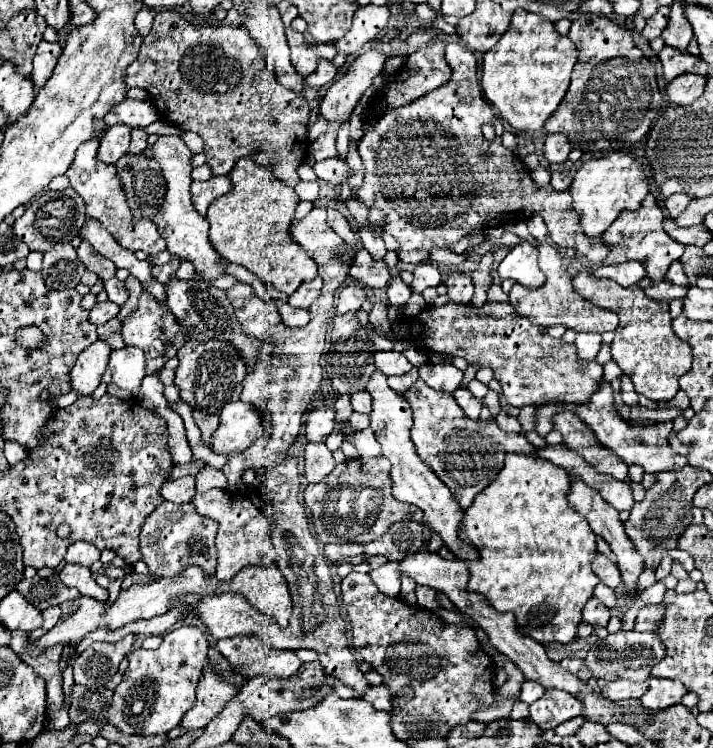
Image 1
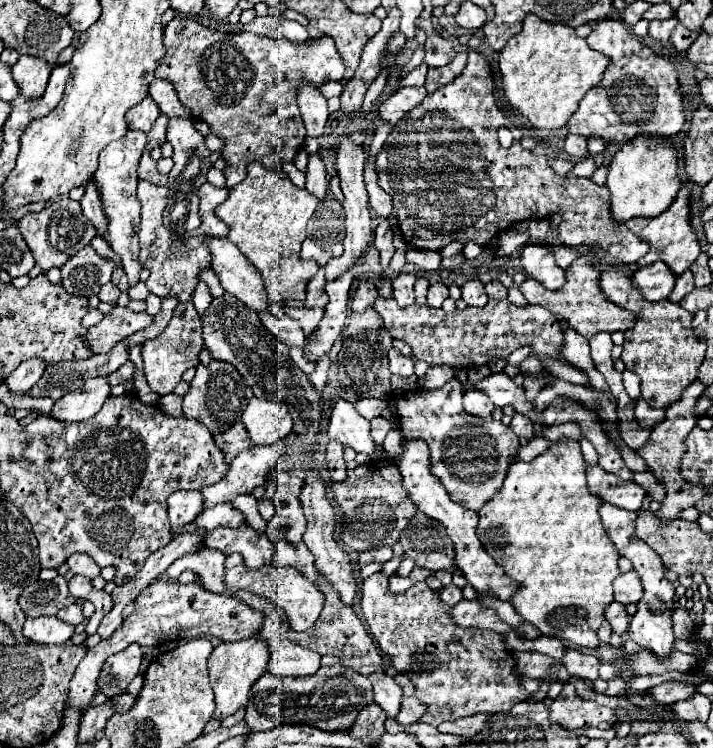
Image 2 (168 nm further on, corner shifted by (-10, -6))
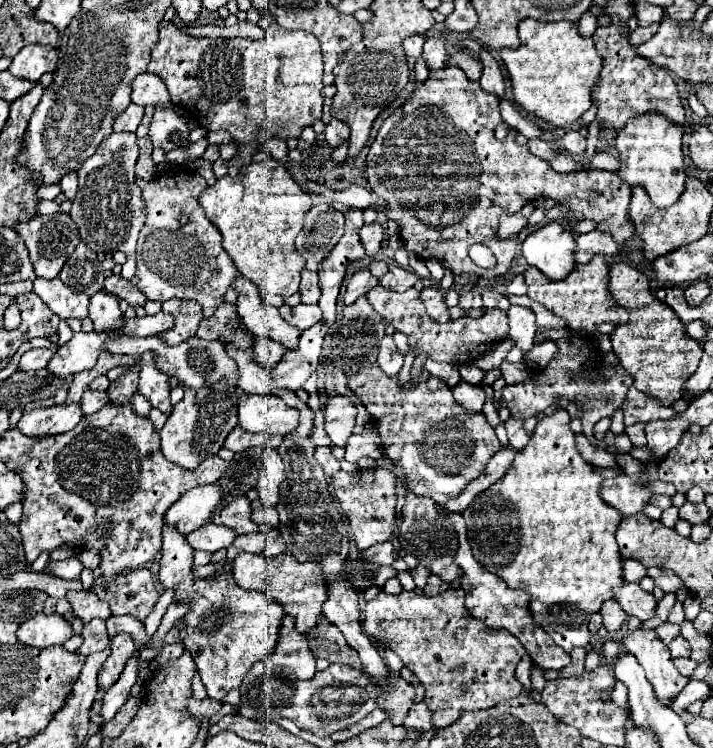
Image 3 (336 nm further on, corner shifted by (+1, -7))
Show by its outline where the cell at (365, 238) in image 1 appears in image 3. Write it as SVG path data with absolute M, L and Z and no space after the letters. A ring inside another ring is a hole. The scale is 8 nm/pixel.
M378 222L364 224L364 228L360 230L360 240L362 240L362 246L366 248L366 256L374 256L382 248L382 240L384 240L382 224Z

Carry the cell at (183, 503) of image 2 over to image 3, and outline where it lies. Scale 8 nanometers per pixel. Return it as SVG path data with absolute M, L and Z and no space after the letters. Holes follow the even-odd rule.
M164 524L162 528L162 558L160 558L160 582L164 588L176 588L176 600L178 602L192 602L194 608L190 614L186 614L182 618L182 626L180 626L180 638L184 642L184 646L192 652L192 658L196 662L198 674L206 686L208 698L222 702L224 696L238 688L242 684L242 678L246 676L246 672L254 666L254 662L258 662L260 658L264 660L270 650L276 644L278 638L278 628L282 624L282 608L276 600L256 592L256 590L244 590L240 586L236 586L232 574L224 574L218 580L212 578L204 578L204 580L194 580L192 578L192 568L194 568L194 552L192 546L186 542L186 538L176 532L174 528L170 528L168 524Z

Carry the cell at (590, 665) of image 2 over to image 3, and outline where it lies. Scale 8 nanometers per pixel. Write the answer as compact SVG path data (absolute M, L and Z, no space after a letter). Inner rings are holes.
M440 508L440 512L446 514L446 520L454 526L454 530L458 534L458 552L454 556L454 562L462 570L460 588L466 592L466 608L468 608L468 612L474 618L482 620L490 628L506 628L510 634L514 634L522 642L522 646L528 650L528 654L532 656L532 660L534 660L536 666L540 666L544 670L562 670L564 666L568 666L572 662L570 654L566 654L558 644L554 644L554 640L540 626L536 626L532 622L532 616L530 616L530 610L528 610L530 596L524 590L508 588L504 580L500 580L496 574L492 574L486 568L482 568L474 560L472 550L470 550L470 544L466 540L466 524L464 524L462 514L448 512L444 508Z

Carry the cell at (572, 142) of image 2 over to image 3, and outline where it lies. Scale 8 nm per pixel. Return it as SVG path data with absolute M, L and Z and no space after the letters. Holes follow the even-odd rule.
M568 130L560 138L560 144L570 154L584 154L584 150L586 150L586 138L578 130Z

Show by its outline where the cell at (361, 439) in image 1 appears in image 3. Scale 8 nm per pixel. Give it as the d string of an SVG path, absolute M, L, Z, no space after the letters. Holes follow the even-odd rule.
M334 396L326 402L326 434L330 436L332 444L344 446L352 436L356 408L344 396Z

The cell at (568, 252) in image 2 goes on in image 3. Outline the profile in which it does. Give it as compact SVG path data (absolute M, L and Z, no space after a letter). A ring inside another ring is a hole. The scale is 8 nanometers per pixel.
M592 230L592 232L586 232L586 234L576 236L574 262L576 262L576 264L590 262L590 258L596 256L596 254L602 254L602 256L606 256L606 258L612 258L612 256L616 256L622 248L624 248L624 246L616 244L616 242L612 240L612 236L608 236L606 232Z

